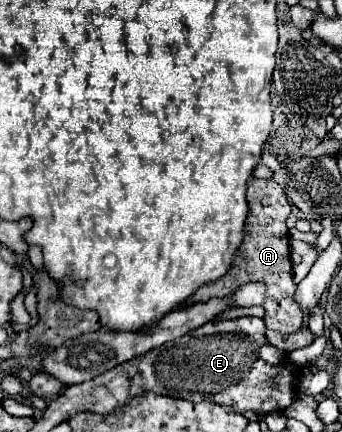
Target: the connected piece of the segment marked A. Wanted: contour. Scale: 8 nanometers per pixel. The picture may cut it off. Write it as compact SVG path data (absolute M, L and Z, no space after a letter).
M250 178L248 180L248 218L244 222L244 242L238 248L238 254L230 266L230 270L214 280L202 284L186 302L184 306L192 306L198 302L208 302L210 298L226 298L232 292L236 292L240 286L248 282L262 282L266 284L266 302L262 304L264 308L264 324L268 329L282 332L282 334L294 334L298 328L302 328L302 310L298 308L294 300L294 290L296 284L292 280L292 262L290 262L290 244L288 244L288 228L286 228L286 218L290 214L290 202L282 188L274 184L272 180L258 180Z

